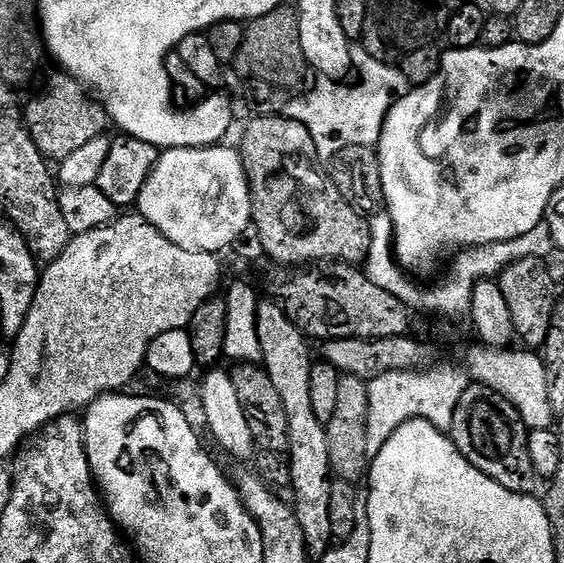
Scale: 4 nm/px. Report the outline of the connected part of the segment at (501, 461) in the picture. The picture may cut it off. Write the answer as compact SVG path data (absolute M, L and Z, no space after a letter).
M469 384L466 392L462 392L462 400L458 400L450 437L458 452L462 452L462 456L466 456L474 468L490 476L490 480L515 494L535 495L538 479L534 464L530 464L529 433L518 408L514 408L510 400L488 386Z

